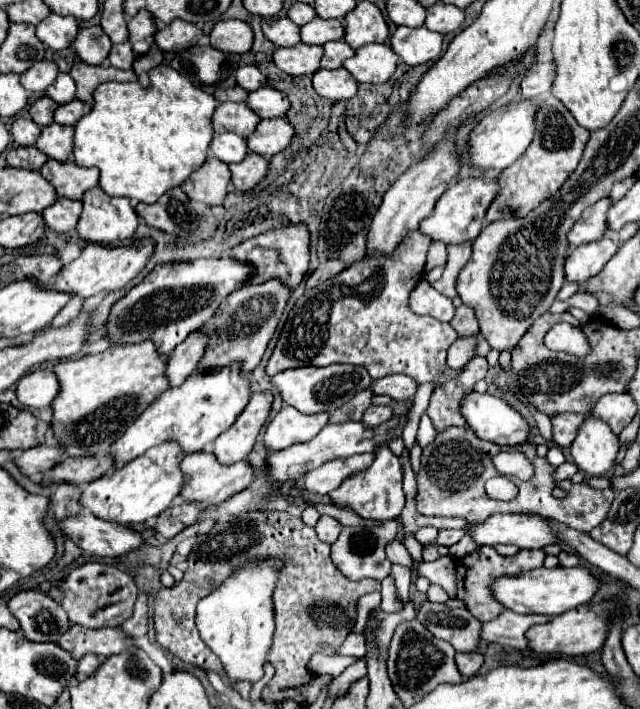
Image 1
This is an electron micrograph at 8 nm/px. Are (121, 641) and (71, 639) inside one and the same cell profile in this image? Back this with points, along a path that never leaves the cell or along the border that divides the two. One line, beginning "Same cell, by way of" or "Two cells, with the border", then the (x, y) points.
Same cell, by way of (116, 645), (85, 647)

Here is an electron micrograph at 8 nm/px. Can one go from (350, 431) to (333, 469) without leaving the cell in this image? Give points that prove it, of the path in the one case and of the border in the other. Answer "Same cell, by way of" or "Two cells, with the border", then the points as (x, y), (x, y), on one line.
Two cells, with the border (295, 481), (301, 479), (310, 470), (322, 466), (328, 460), (353, 456), (354, 454), (373, 453)

